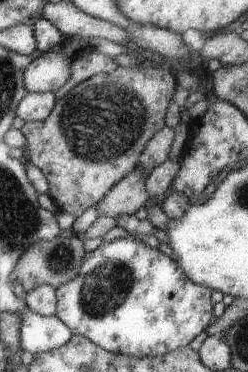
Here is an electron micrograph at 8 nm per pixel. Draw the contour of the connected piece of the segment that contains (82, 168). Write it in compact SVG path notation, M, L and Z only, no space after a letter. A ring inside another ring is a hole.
M147 64L133 68L129 68L128 66L115 66L114 71L107 74L104 72L94 74L91 78L80 82L78 86L70 91L70 93L66 93L62 98L55 100L50 113L42 121L24 122L19 129L26 138L26 143L24 145L26 157L24 160L32 163L33 166L36 166L42 172L42 175L46 178L48 183L47 194L52 199L54 205L59 207L59 211L69 213L75 218L78 217L82 211L88 209L88 207L95 206L115 183L118 183L126 174L130 174L132 170L136 169L139 155L142 154L144 146L146 146L148 141L164 127L166 105L168 105L168 101L170 101L170 97L172 97L176 85L177 83L174 81L174 75L166 69L160 69L160 67L156 69L156 67L151 67Z

